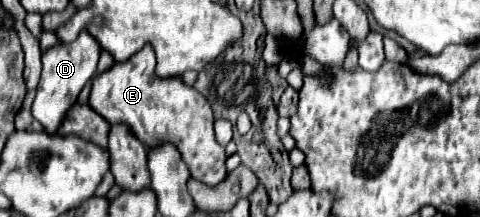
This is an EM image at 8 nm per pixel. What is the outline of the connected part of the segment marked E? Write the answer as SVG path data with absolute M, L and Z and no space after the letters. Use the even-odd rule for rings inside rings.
M144 46L126 62L116 62L110 70L94 76L90 106L108 122L124 122L146 146L172 142L182 154L192 178L206 184L218 184L226 176L226 154L214 138L212 108L202 94L184 84L180 76L160 78L154 72L156 56L152 46Z

